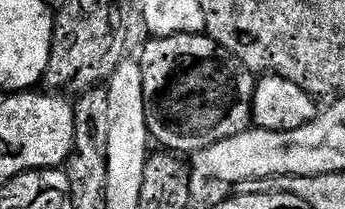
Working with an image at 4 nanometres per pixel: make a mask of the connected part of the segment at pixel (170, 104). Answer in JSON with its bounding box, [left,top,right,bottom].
[137,34,257,154]

